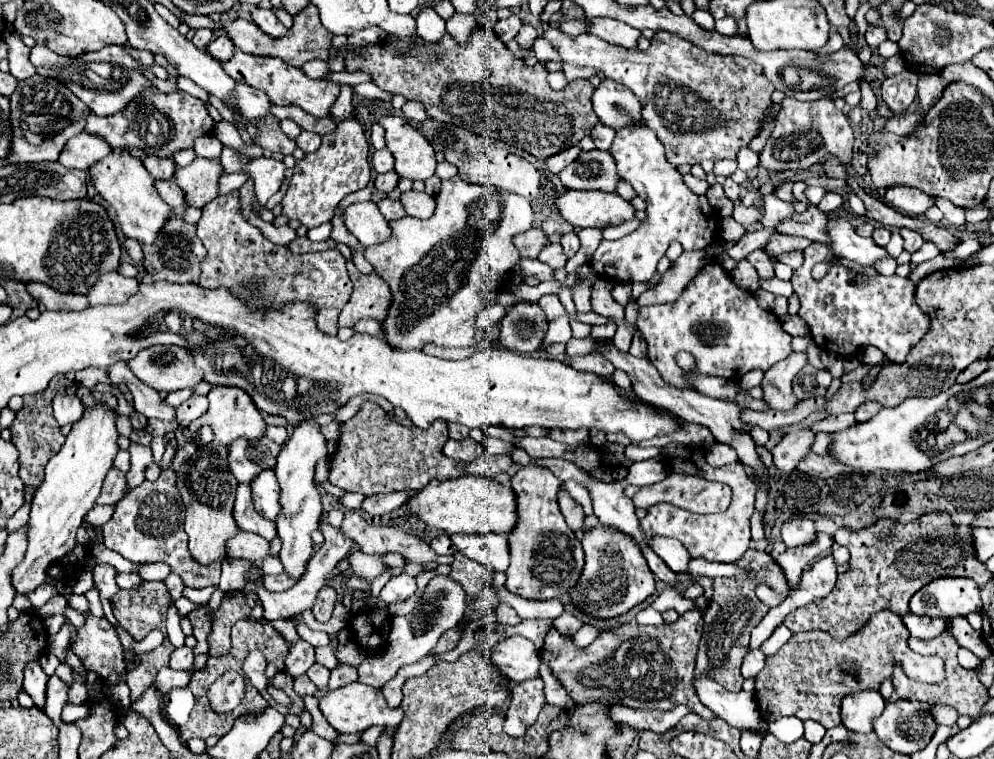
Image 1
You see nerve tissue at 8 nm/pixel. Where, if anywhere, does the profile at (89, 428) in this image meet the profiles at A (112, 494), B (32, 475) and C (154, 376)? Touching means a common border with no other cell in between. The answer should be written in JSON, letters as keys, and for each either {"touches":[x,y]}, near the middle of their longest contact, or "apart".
{"A":{"touches":[101,485]},"B":{"touches":[48,463]},"C":"apart"}

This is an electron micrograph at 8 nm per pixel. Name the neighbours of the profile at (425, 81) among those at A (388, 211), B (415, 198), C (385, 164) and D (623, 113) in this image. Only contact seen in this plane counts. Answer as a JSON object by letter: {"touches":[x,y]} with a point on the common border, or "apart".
{"A":"apart","B":"apart","C":"apart","D":{"touches":[592,106]}}

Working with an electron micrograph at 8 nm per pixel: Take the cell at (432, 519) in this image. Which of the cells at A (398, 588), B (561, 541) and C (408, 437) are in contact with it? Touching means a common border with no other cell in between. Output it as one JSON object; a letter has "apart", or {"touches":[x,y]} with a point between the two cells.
{"A":"apart","B":{"touches":[515,509]},"C":{"touches":[439,479]}}

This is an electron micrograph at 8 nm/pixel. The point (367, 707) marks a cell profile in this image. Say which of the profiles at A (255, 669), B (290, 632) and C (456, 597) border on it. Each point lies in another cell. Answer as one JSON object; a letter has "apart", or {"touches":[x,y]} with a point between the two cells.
{"A":"apart","B":"apart","C":{"touches":[368,684]}}

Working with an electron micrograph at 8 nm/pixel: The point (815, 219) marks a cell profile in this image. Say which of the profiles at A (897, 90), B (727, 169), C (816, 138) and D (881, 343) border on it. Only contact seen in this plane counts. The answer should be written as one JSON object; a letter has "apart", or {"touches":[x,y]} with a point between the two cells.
{"A":"apart","B":"apart","C":"apart","D":{"touches":[818,241]}}

